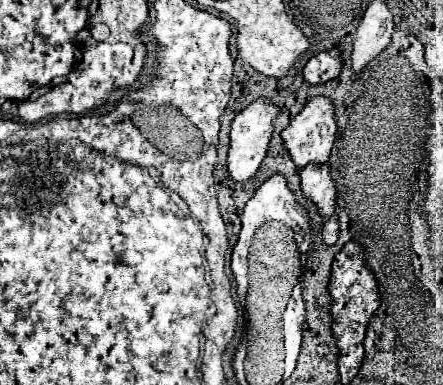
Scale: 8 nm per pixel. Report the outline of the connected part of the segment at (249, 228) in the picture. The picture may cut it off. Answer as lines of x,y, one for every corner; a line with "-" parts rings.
274,174
272,178
268,178
252,196
252,200
246,204
244,212
242,212
242,228
238,232
238,242
232,250
232,274
236,278
236,294
240,304
244,304
246,298
246,256
250,256
250,240
254,240
254,232
258,232
258,228
262,228
262,224
266,224
266,220
286,220
286,224
290,224
290,228
294,228
294,224
310,224
308,220
308,212
296,204
294,194
288,190
286,186
286,178
280,174

